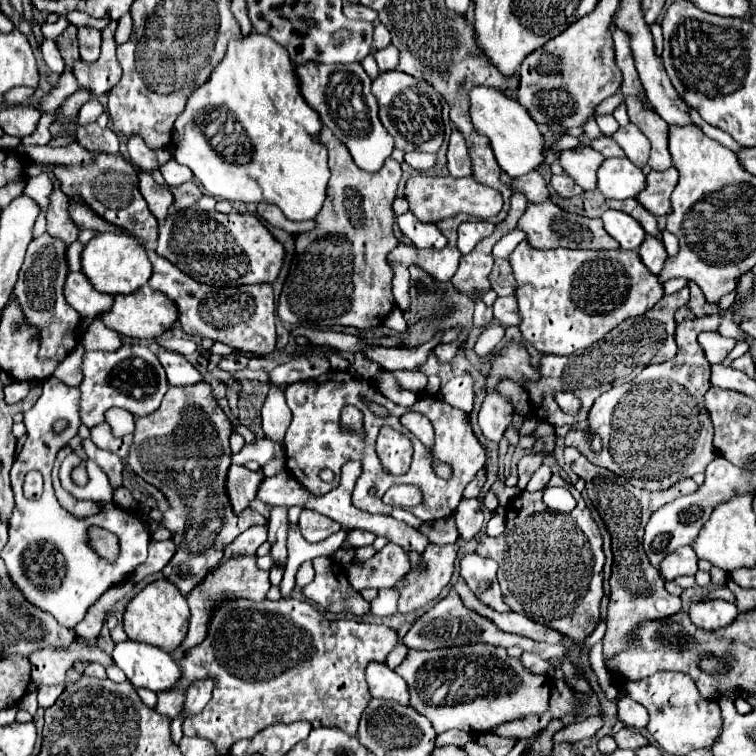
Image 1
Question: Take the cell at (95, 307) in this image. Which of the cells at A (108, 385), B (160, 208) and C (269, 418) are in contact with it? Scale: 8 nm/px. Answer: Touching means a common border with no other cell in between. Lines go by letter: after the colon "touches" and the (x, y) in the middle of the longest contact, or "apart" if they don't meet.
A: apart
B: apart
C: apart

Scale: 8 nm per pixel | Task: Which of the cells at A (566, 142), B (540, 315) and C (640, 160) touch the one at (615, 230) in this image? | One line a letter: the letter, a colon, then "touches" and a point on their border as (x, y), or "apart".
A: apart
B: touches (627, 249)
C: apart

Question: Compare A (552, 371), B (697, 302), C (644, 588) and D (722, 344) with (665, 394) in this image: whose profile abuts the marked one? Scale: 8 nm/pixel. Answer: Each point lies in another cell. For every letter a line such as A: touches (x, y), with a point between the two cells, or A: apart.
A: touches (639, 373)
B: touches (705, 314)
C: touches (622, 475)
D: touches (702, 346)

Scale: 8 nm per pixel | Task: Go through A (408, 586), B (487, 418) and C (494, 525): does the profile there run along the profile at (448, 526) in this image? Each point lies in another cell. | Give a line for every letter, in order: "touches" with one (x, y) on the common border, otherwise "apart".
A: touches (444, 544)
B: apart
C: apart

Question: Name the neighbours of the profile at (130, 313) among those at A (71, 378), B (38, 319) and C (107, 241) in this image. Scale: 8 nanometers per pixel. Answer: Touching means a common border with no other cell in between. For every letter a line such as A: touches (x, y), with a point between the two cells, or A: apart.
A: apart
B: apart
C: touches (132, 292)

